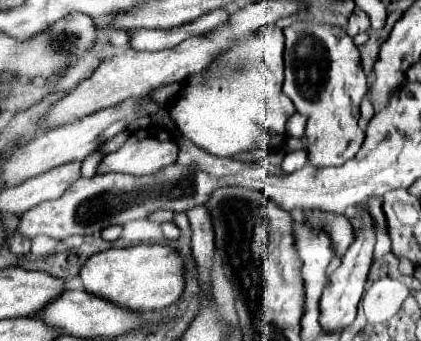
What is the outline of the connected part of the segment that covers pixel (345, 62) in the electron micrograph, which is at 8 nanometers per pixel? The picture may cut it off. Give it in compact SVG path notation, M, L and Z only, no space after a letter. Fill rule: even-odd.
M297 22L283 30L285 34L285 84L283 92L293 100L295 108L307 116L307 138L309 138L309 162L313 166L333 166L333 163L345 163L355 157L363 146L365 132L357 126L359 120L359 104L367 94L367 78L361 66L359 48L353 44L351 36L335 24L313 24L313 22Z

